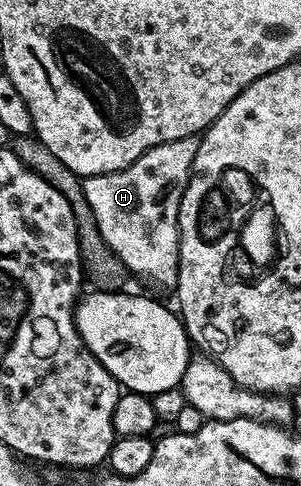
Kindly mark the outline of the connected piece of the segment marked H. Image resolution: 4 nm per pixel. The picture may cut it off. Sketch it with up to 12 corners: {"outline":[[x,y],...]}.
{"outline":[[198,135],[82,179],[127,272],[178,285]]}

